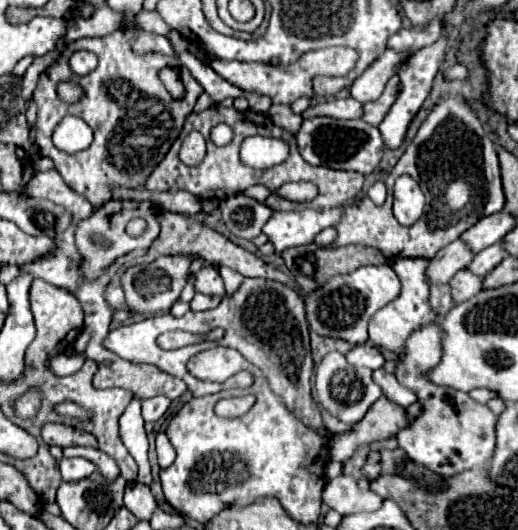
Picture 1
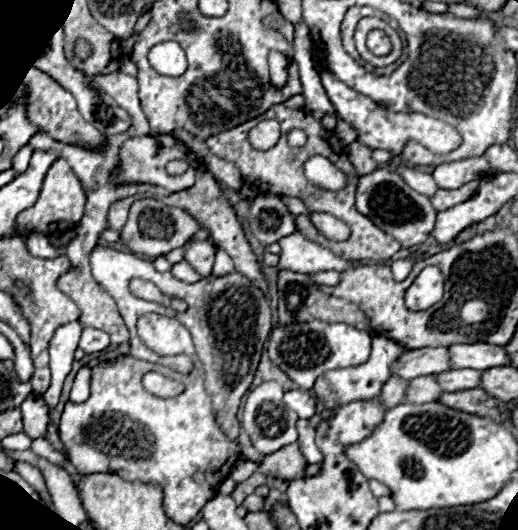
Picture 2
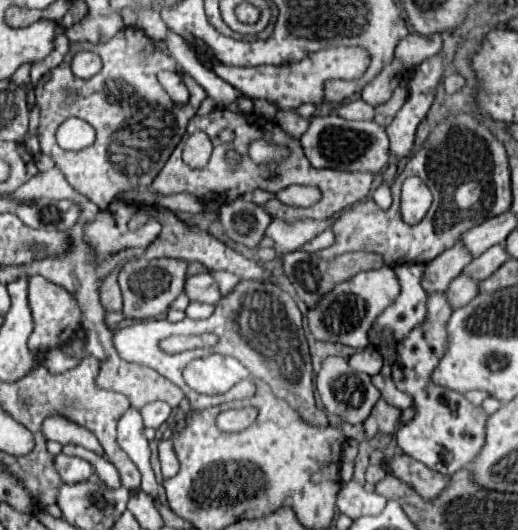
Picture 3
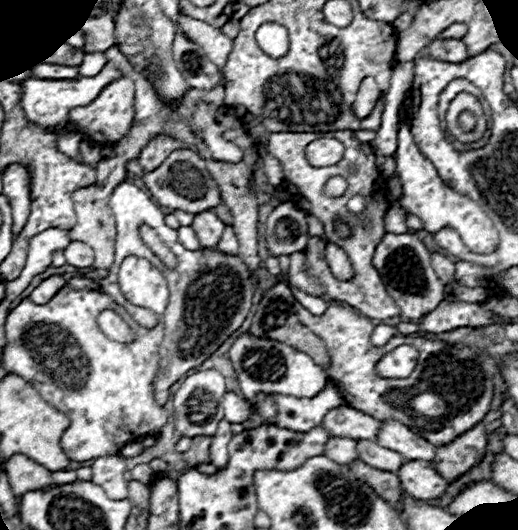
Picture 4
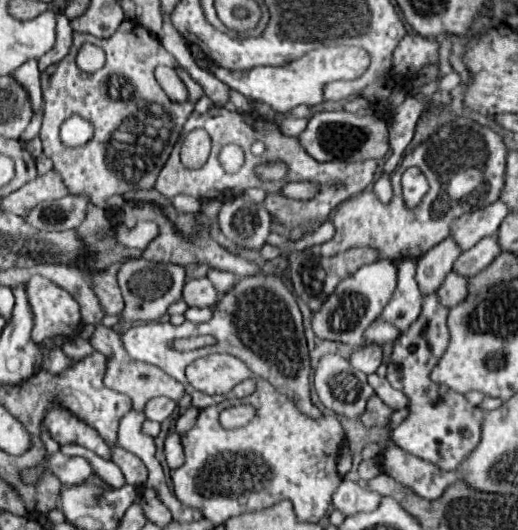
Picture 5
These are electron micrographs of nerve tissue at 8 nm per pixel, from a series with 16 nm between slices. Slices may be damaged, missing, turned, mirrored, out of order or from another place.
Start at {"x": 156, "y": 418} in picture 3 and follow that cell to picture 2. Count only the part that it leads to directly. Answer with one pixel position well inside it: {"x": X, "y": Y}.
{"x": 93, "y": 340}

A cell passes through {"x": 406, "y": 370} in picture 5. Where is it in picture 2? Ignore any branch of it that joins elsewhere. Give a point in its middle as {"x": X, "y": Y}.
{"x": 336, "y": 507}

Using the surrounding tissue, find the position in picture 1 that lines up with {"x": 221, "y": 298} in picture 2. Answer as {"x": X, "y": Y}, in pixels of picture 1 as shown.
{"x": 247, "y": 305}

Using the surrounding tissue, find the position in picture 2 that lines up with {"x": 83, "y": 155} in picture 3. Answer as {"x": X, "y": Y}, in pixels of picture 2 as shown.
{"x": 164, "y": 80}

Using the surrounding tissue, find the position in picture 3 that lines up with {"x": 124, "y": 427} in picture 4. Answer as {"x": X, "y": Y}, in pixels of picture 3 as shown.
{"x": 325, "y": 465}

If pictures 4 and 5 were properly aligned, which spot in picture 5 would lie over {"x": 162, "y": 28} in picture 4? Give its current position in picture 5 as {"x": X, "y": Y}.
{"x": 6, "y": 223}

